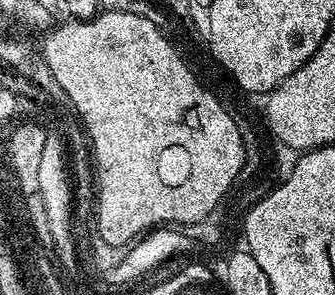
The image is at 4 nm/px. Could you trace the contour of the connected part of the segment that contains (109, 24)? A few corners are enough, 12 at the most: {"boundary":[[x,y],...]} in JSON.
{"boundary":[[66,20],[45,65],[101,156],[97,236],[203,220],[239,129],[162,26]]}

